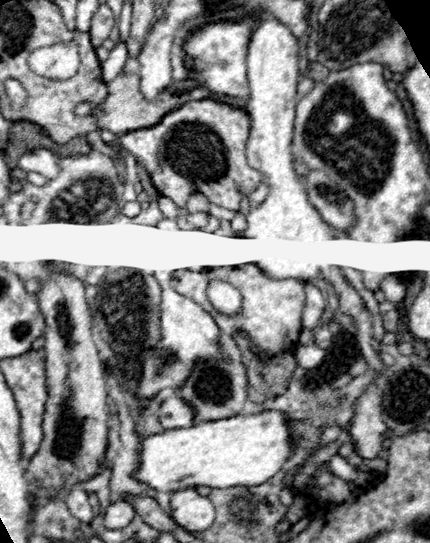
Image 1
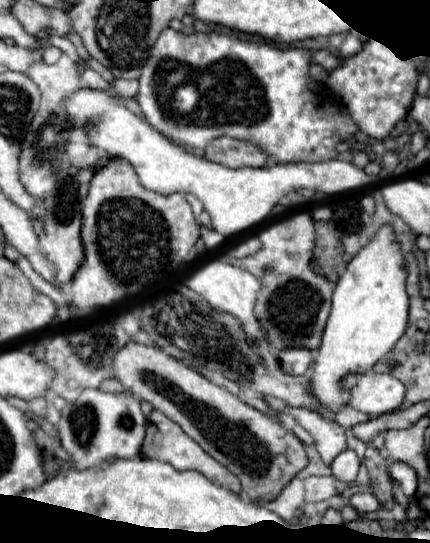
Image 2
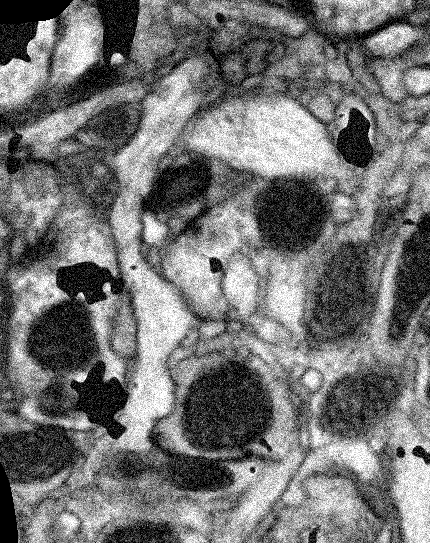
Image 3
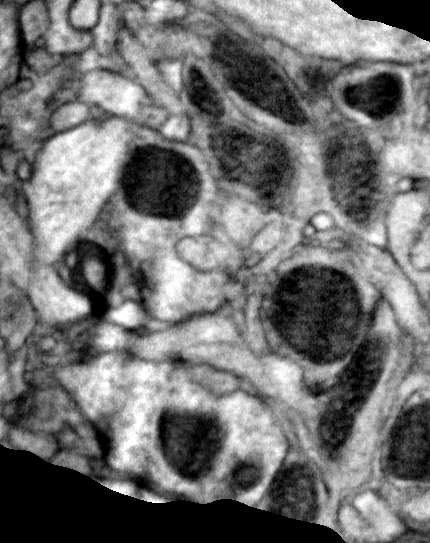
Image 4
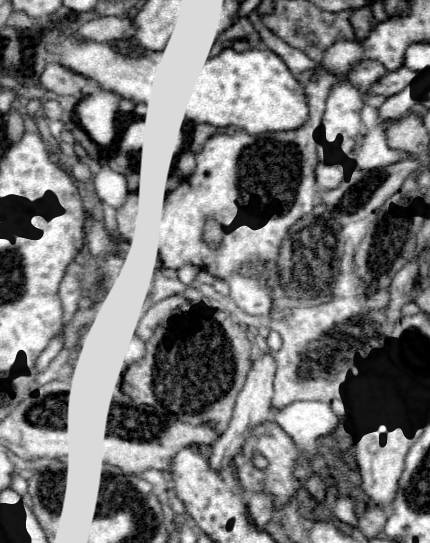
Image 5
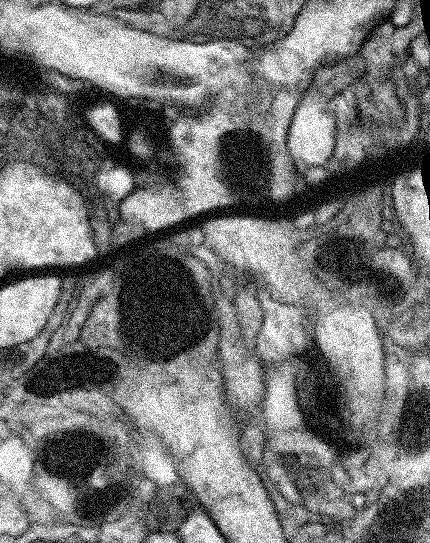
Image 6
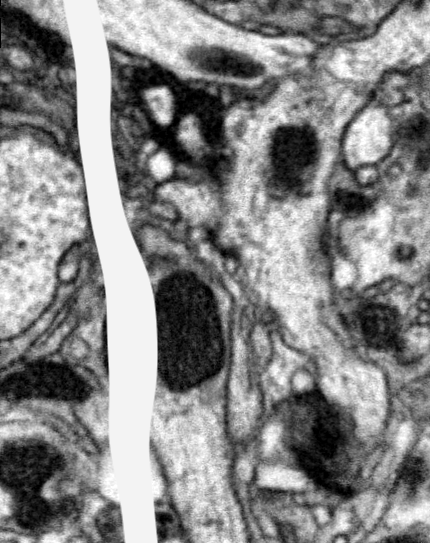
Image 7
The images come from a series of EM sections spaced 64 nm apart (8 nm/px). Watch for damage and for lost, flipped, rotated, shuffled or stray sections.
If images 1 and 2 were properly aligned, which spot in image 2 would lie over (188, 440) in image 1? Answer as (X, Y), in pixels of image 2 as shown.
(324, 359)

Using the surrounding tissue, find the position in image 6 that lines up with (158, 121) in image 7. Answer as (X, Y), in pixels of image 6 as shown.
(110, 140)

